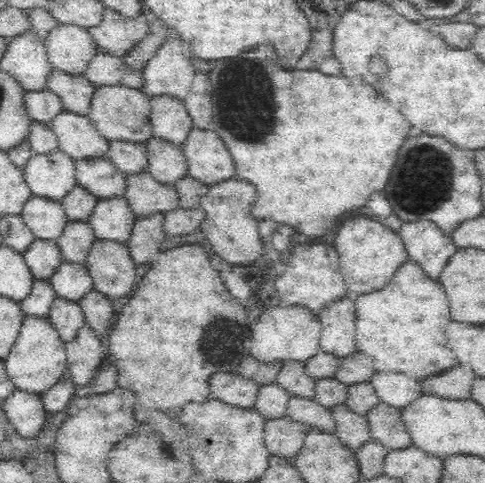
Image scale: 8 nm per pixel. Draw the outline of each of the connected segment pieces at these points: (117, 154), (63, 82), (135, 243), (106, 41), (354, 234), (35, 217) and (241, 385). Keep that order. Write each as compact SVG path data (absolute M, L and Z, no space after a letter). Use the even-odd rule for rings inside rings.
M109 141L103 156L123 175L145 170L146 153L144 153L143 143Z
M52 68L46 74L45 89L58 96L64 111L85 115L94 88L76 72Z
M152 213L135 220L130 236L123 244L135 263L148 263L159 256L163 242L163 213Z
M104 7L100 23L86 28L86 32L94 39L94 44L106 48L109 55L120 57L150 32L149 27L146 22L142 24L136 18L126 18Z
M350 218L340 224L334 246L340 256L340 270L350 290L364 294L382 288L390 280L394 270L407 260L402 239L396 234L396 230L386 228L386 223L374 222L368 218Z
M37 194L24 202L19 216L34 238L40 240L52 240L62 234L68 221L59 201Z
M236 372L212 374L208 378L210 396L234 408L249 409L253 406L258 383Z

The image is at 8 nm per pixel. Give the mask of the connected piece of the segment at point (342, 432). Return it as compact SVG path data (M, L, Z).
M344 403L328 407L328 410L334 419L333 436L348 449L354 451L370 438L368 422L364 415L352 412Z

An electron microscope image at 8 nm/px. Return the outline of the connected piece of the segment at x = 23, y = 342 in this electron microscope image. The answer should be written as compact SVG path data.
M24 316L14 344L1 360L15 388L28 392L41 393L50 388L67 370L65 342L58 338L58 331L46 317Z

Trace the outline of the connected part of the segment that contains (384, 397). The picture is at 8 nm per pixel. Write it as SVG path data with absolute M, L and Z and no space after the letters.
M374 371L368 382L374 387L378 400L400 409L422 394L416 379L404 378L392 371Z

